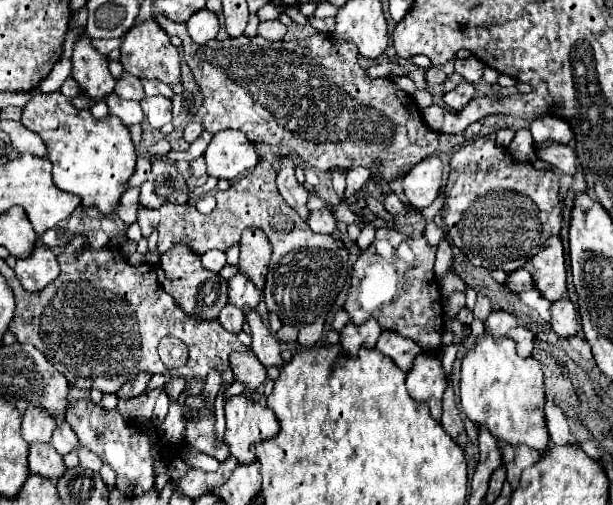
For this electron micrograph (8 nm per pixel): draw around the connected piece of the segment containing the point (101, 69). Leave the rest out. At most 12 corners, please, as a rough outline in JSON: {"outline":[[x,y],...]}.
{"outline":[[86,35],[74,45],[70,77],[92,103],[116,87],[108,59]]}

